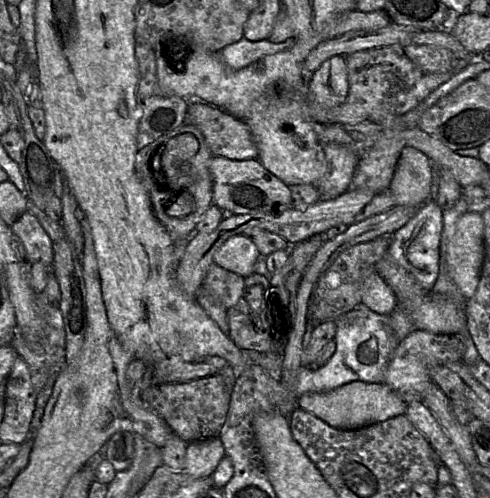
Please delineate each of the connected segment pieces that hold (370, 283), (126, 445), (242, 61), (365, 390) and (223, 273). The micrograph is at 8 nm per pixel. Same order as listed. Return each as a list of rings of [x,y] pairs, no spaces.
[[[374,272],[363,281],[361,305],[375,313],[389,315],[397,306],[397,298],[386,282]]]
[[[128,428],[115,433],[105,444],[102,457],[107,459],[116,471],[127,470],[134,458],[134,432]]]
[[[245,38],[228,45],[221,50],[223,62],[233,70],[240,70],[259,61],[260,59],[289,50],[295,43],[295,39],[273,43],[268,40],[249,41]]]
[[[351,382],[325,392],[309,392],[298,397],[298,407],[310,412],[329,426],[357,430],[405,415],[407,403],[385,383]]]
[[[213,262],[201,284],[226,309],[235,306],[245,290],[245,277],[228,271]]]

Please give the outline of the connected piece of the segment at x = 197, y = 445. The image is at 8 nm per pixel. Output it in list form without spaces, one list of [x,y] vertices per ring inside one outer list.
[[[220,437],[191,442],[187,446],[182,471],[195,478],[209,478],[224,455]]]

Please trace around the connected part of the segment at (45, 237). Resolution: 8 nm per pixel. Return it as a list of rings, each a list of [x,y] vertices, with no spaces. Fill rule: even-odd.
[[[25,211],[10,227],[23,244],[31,264],[40,262],[51,267],[54,261],[53,241],[32,212]]]

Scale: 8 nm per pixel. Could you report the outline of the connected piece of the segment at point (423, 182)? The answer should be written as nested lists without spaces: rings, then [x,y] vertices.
[[[406,146],[398,159],[390,191],[397,206],[418,208],[432,197],[433,164],[415,147]]]

